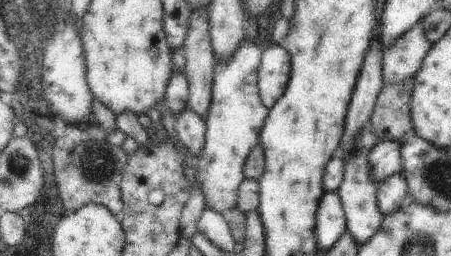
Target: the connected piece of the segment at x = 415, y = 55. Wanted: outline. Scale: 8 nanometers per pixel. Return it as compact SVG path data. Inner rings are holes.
M423 21L383 51L383 85L394 85L414 78L424 65L433 44L427 37Z

